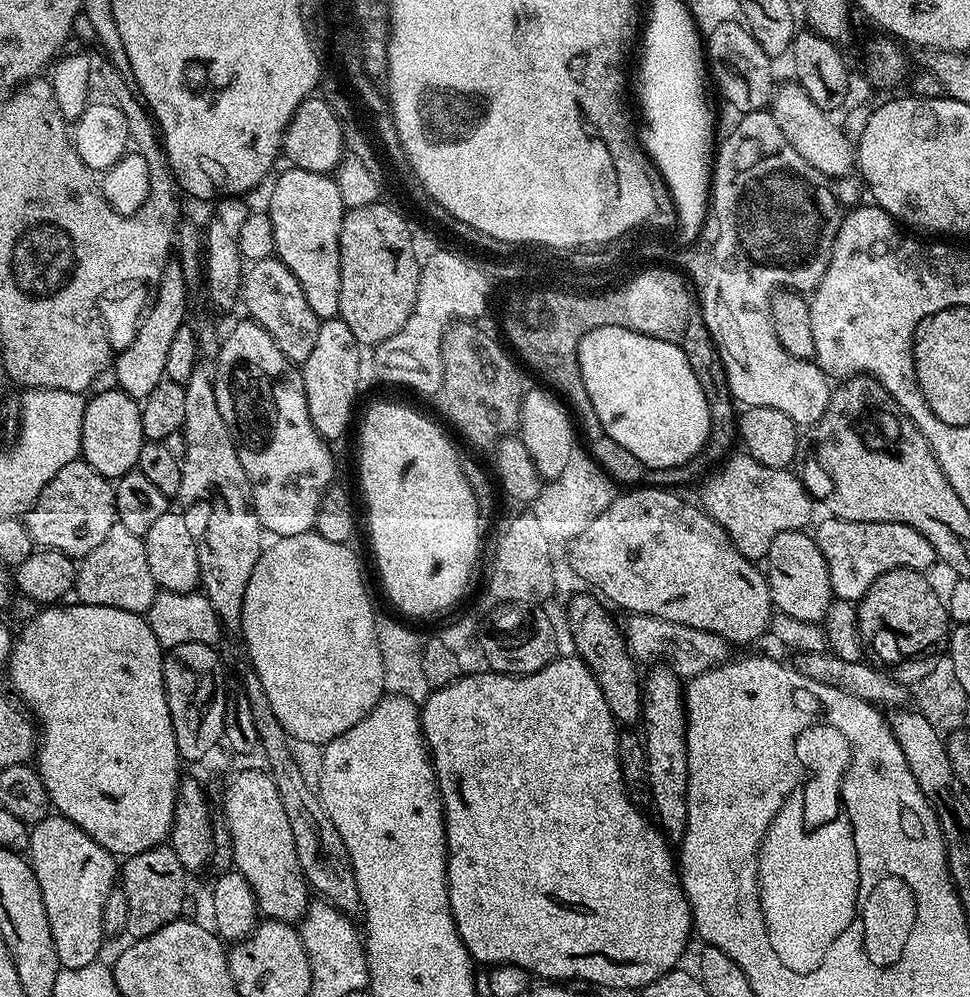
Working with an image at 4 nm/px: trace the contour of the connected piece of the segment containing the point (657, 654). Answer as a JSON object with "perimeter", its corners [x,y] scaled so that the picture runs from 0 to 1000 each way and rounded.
{"perimeter":[[[648,617],[647,630],[645,626],[645,645],[647,653],[652,655],[657,663],[660,662],[676,662],[672,664],[684,664],[688,669],[692,670],[698,678],[702,680],[712,680],[722,678],[728,672],[739,670],[742,666],[751,665],[753,661],[753,647],[749,642],[744,641],[740,636],[732,636],[728,632],[720,632],[715,628],[703,628],[699,624],[691,624],[684,622],[677,618],[657,618]]]}

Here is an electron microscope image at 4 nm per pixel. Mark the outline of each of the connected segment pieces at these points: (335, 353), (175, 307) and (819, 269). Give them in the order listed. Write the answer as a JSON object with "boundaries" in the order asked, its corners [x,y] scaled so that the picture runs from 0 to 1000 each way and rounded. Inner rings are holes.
{"boundaries":[[[[355,321],[330,322],[324,352],[320,359],[313,361],[311,372],[320,423],[326,434],[339,443],[345,443],[363,421],[363,408],[367,405],[367,392],[371,389],[371,353],[373,347]]],[[[174,264],[160,289],[159,300],[152,312],[147,314],[141,334],[138,335],[138,341],[134,347],[124,351],[118,361],[120,384],[124,392],[137,397],[141,403],[147,403],[155,395],[155,391],[159,391],[159,387],[163,387],[163,383],[171,379],[169,372],[173,349],[179,335],[184,335],[184,331],[191,325],[193,317],[190,316],[194,313],[196,288],[190,282],[189,271],[186,270],[185,264]]],[[[795,111],[769,112],[756,123],[754,134],[743,139],[737,149],[736,168],[732,174],[732,213],[736,221],[738,217],[738,242],[733,242],[732,245],[734,267],[732,280],[724,286],[724,308],[726,310],[726,322],[732,331],[738,350],[742,352],[746,370],[751,376],[751,389],[755,397],[764,406],[772,409],[790,407],[798,411],[806,411],[806,415],[810,415],[823,427],[829,427],[829,425],[839,427],[847,419],[854,401],[859,394],[859,390],[854,389],[856,378],[846,371],[844,365],[836,360],[825,361],[822,358],[816,358],[806,349],[805,343],[802,343],[802,338],[798,335],[798,327],[795,325],[795,301],[805,287],[826,295],[836,294],[843,287],[847,275],[852,275],[852,267],[856,263],[860,239],[864,235],[864,227],[868,220],[868,206],[865,199],[862,198],[861,188],[856,184],[855,178],[848,177],[843,171],[839,171],[839,166],[835,166],[835,162],[831,162],[831,158],[827,158],[827,154],[823,154],[823,150],[819,150],[819,146],[814,146],[814,142],[810,142],[810,134],[806,134],[806,130],[802,130],[802,122],[798,122]]]]}

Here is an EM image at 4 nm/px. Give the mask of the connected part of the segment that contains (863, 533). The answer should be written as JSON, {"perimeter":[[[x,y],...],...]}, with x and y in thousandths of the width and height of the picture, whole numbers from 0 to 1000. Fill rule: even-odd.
{"perimeter":[[[853,520],[840,527],[839,541],[852,560],[856,572],[858,597],[863,602],[885,604],[897,592],[897,588],[909,576],[923,570],[941,570],[943,574],[953,574],[967,559],[963,548],[933,526],[918,524],[876,524]]]}

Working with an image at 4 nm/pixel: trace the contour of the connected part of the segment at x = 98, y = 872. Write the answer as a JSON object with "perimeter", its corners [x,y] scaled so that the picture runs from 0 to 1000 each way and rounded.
{"perimeter":[[[51,816],[32,827],[32,831],[27,862],[43,893],[62,970],[84,971],[100,966],[104,962],[103,950],[109,944],[105,909],[109,909],[109,901],[122,883],[121,860],[101,849],[101,845],[97,845],[89,832],[72,824],[72,820],[61,816]]]}

